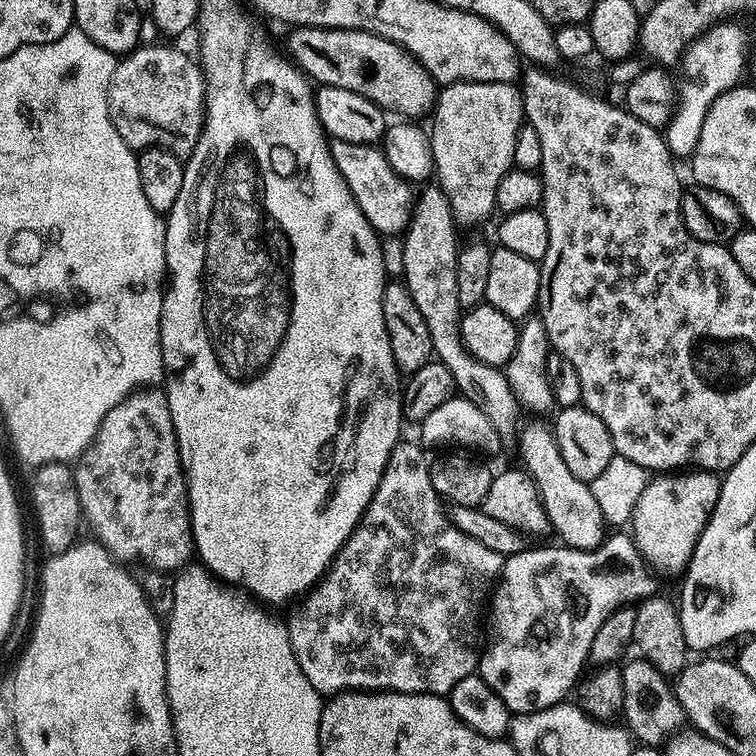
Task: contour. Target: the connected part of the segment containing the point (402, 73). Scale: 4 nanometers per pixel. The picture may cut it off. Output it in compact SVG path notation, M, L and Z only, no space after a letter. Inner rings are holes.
M296 26L289 32L292 32L288 36L291 63L309 81L325 88L354 90L354 94L370 98L370 102L389 113L401 112L404 118L427 117L435 109L436 81L405 48L394 42L366 30Z

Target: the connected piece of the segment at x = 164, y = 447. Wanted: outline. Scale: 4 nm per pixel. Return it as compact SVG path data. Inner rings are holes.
M133 394L110 410L100 424L92 447L75 469L76 489L80 495L83 519L96 531L95 537L117 558L141 556L156 568L179 570L194 556L192 515L188 509L188 481L180 465L180 451L170 418L168 401L163 395Z

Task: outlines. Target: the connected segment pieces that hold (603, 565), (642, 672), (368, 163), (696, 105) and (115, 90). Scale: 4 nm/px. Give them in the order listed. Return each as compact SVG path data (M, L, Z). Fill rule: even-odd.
M624 530L615 532L618 533L614 536L609 535L599 548L594 548L591 552L567 546L555 546L556 548L529 546L524 552L519 552L505 559L504 568L500 572L500 579L490 596L490 605L492 604L492 641L489 644L487 641L486 647L483 649L478 665L478 674L484 679L486 686L490 686L490 690L494 690L494 694L498 694L498 698L502 698L502 702L506 702L509 712L513 714L541 712L550 706L561 703L567 697L564 695L567 692L569 695L575 689L582 673L585 671L584 663L590 660L592 656L592 643L598 634L598 626L602 626L602 622L606 622L606 618L610 618L612 612L617 612L619 608L625 607L629 602L639 602L657 595L656 580L652 577L654 575L653 569L640 555L633 537L627 531L624 533Z
M635 658L623 665L624 673L624 711L623 723L629 733L641 745L664 746L685 727L686 717L678 702L669 677L658 671L650 661ZM683 726L683 727L682 727ZM640 739L640 740L639 740Z
M332 140L330 147L334 166L338 166L346 186L350 186L350 194L354 194L362 214L366 214L374 231L385 237L387 237L386 235L392 236L395 232L403 233L412 218L413 185L409 181L403 180L398 174L394 174L390 162L386 162L384 153L379 147L371 144L342 142L341 140Z
M721 22L712 25L688 45L678 65L678 95L672 119L666 125L668 149L674 154L690 154L698 146L702 122L710 106L722 93L737 87L748 68L748 32L740 24Z
M146 44L136 47L117 63L108 91L110 118L133 150L168 148L176 156L187 158L196 149L204 130L204 73L199 63L182 49Z

